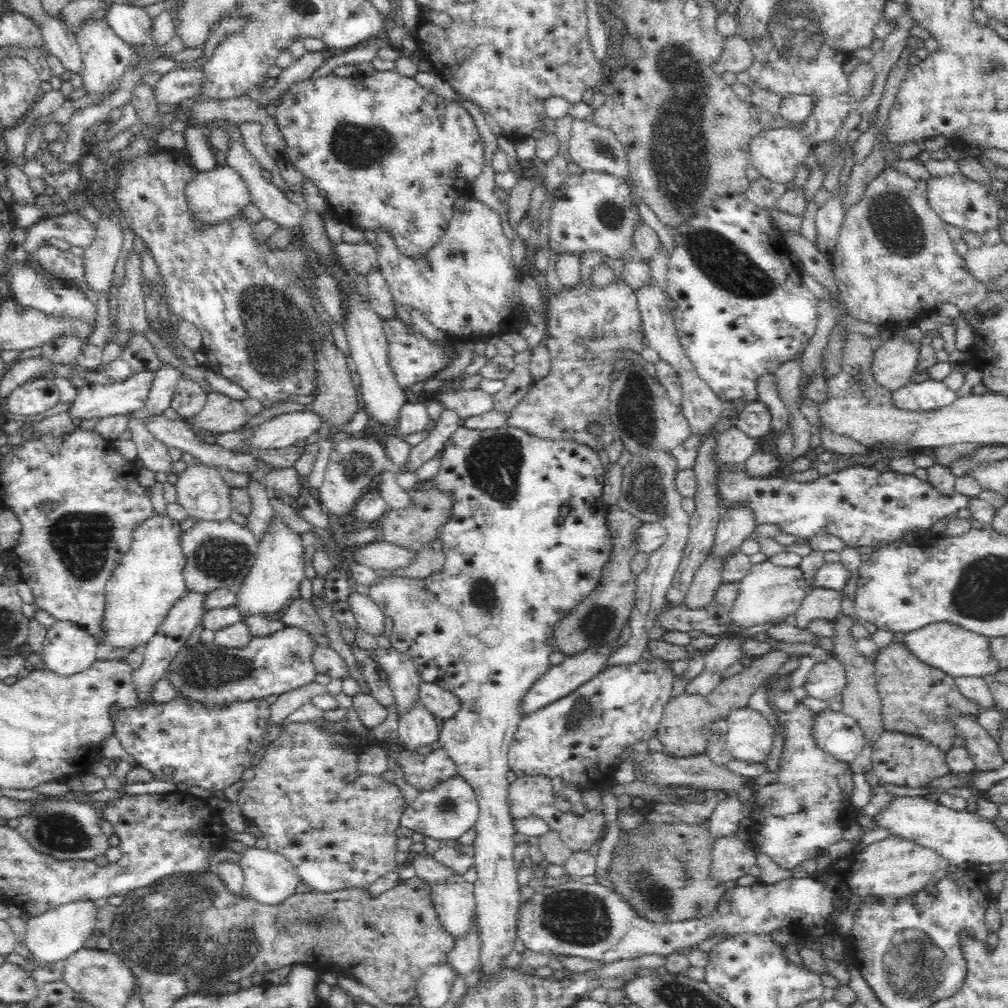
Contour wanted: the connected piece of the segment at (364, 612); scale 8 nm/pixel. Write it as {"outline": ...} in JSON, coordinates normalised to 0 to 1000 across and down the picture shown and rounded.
{"outline":[[[354,586],[345,589],[345,600],[353,612],[354,622],[372,632],[381,630],[382,617],[378,603],[367,593]]]}

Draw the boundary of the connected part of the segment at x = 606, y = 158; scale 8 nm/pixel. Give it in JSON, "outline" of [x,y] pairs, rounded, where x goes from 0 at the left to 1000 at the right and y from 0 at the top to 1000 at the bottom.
{"outline":[[[571,118],[566,124],[564,137],[564,152],[569,162],[581,169],[597,169],[612,175],[625,183],[624,161],[619,144],[611,137],[605,128],[598,128],[586,121],[585,118]]]}

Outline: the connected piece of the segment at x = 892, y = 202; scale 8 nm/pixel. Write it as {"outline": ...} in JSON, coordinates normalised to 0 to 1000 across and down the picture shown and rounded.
{"outline":[[[879,167],[858,186],[853,196],[839,206],[827,248],[821,254],[841,313],[880,324],[897,317],[909,317],[918,313],[919,308],[930,307],[937,300],[946,302],[953,311],[966,309],[978,297],[979,282],[962,271],[955,255],[946,247],[938,220],[925,208],[920,193],[911,188],[910,181],[899,172]]]}

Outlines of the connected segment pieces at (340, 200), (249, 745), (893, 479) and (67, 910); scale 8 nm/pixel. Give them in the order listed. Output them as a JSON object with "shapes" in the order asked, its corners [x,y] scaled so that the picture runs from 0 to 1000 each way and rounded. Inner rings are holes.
{"shapes":[[[[373,67],[373,71],[369,75],[361,75],[354,71],[347,77],[337,77],[337,75],[331,75],[328,72],[321,75],[321,77],[304,78],[295,81],[288,85],[286,91],[281,95],[279,103],[275,105],[275,109],[271,113],[277,129],[284,138],[285,146],[279,158],[288,161],[301,175],[312,179],[317,189],[323,190],[322,198],[327,205],[328,211],[343,223],[352,223],[360,228],[373,228],[377,224],[386,224],[386,228],[390,229],[390,235],[393,236],[397,249],[405,253],[419,252],[421,249],[427,248],[427,245],[435,240],[438,230],[442,228],[448,212],[450,212],[449,203],[451,198],[458,194],[462,195],[462,190],[466,190],[466,186],[468,186],[478,167],[479,143],[466,112],[456,102],[440,99],[435,93],[423,89],[423,84],[415,82],[411,76],[398,75],[392,69],[377,71]]],[[[176,688],[168,697],[121,703],[112,719],[123,745],[135,753],[137,761],[151,766],[157,775],[170,776],[179,782],[194,780],[214,786],[237,776],[242,764],[255,753],[268,709],[264,693],[239,696],[224,703],[204,703],[204,699]],[[163,760],[171,760],[175,766],[165,770],[160,766]]],[[[846,462],[813,471],[803,479],[792,479],[779,476],[776,473],[764,472],[762,474],[742,473],[738,465],[730,465],[727,470],[712,472],[713,487],[718,494],[718,503],[726,498],[739,498],[746,503],[751,520],[770,520],[782,530],[788,530],[794,537],[801,537],[814,530],[826,530],[838,539],[838,542],[860,543],[871,538],[885,538],[896,534],[900,527],[909,527],[916,524],[923,526],[924,522],[937,513],[947,511],[950,506],[958,505],[964,492],[955,490],[935,490],[930,483],[921,477],[915,477],[906,470],[888,469],[885,467],[872,468],[863,463]]],[[[71,895],[47,903],[45,906],[31,910],[27,915],[25,938],[37,954],[59,954],[83,939],[85,931],[92,927],[96,900],[92,895]]]]}

